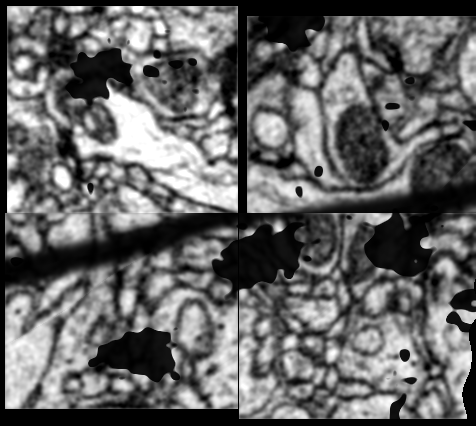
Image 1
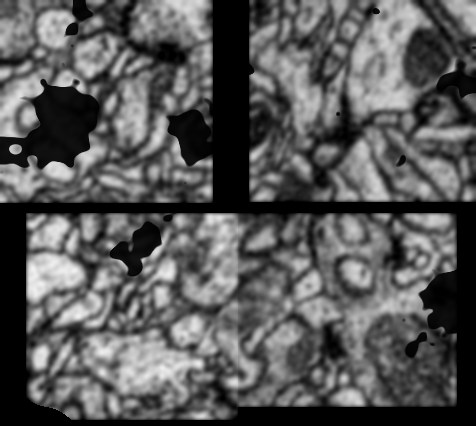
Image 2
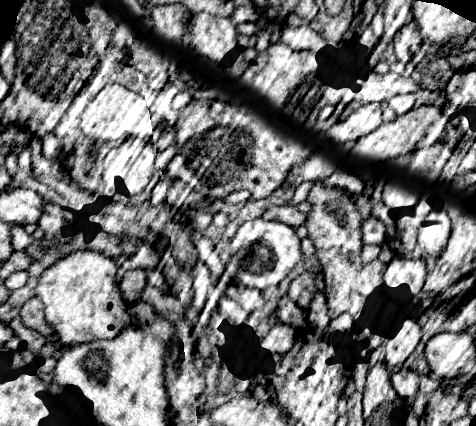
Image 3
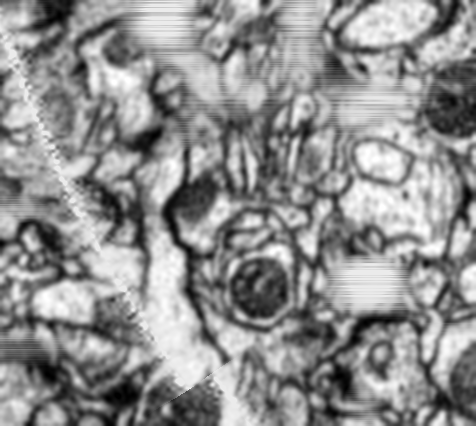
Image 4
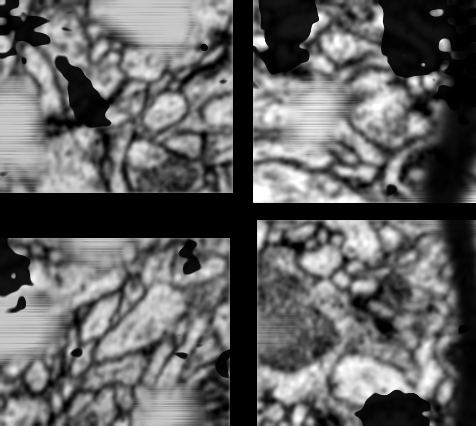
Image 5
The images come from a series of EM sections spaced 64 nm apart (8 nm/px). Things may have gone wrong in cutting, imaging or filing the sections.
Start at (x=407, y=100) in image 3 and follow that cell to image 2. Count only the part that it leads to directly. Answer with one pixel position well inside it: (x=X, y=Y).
(x=53, y=302)

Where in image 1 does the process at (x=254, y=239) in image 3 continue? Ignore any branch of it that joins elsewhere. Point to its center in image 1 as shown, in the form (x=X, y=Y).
(x=310, y=236)

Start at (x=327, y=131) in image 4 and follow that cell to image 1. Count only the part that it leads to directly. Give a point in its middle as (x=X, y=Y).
(x=215, y=251)

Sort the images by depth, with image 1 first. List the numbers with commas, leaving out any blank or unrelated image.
1, 4, 2, 5, 3

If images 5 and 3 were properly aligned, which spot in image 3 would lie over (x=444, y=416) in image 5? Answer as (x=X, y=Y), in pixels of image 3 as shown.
(x=169, y=122)

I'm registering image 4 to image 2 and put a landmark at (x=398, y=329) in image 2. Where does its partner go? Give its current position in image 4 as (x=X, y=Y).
(x=3, y=201)

